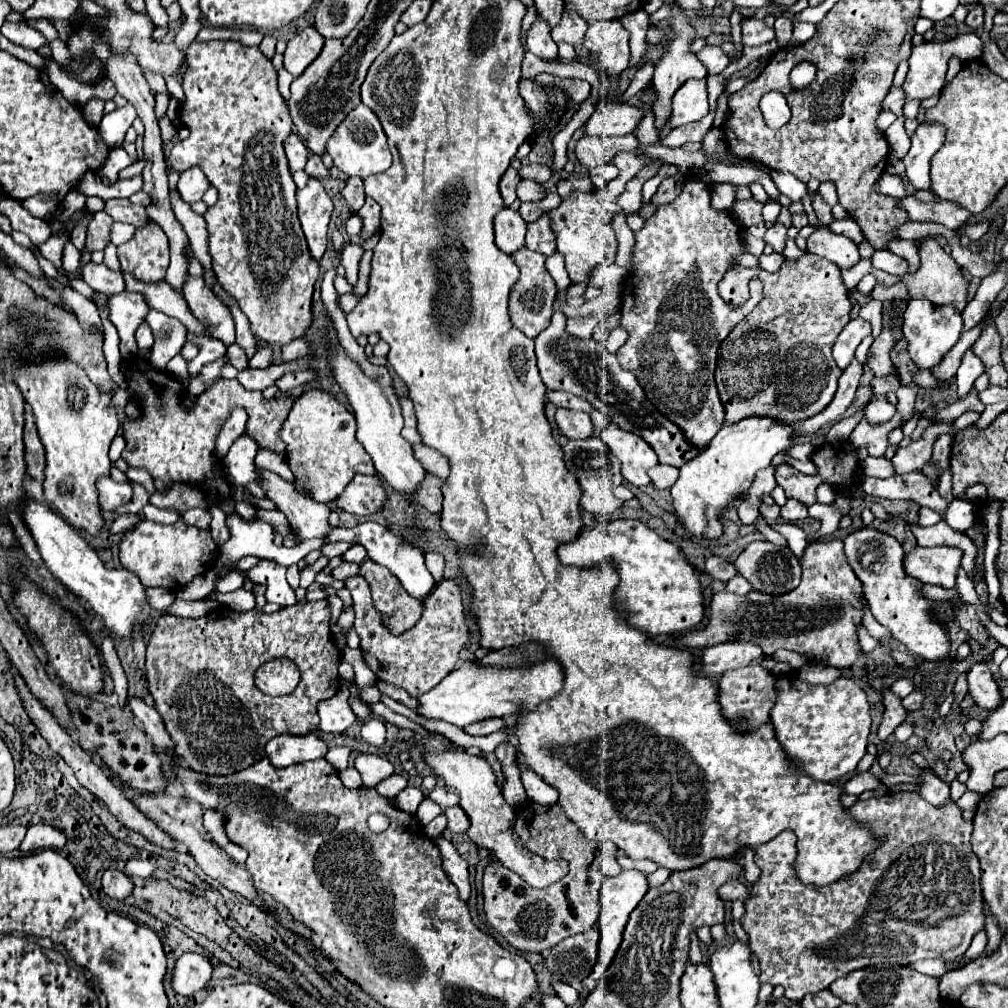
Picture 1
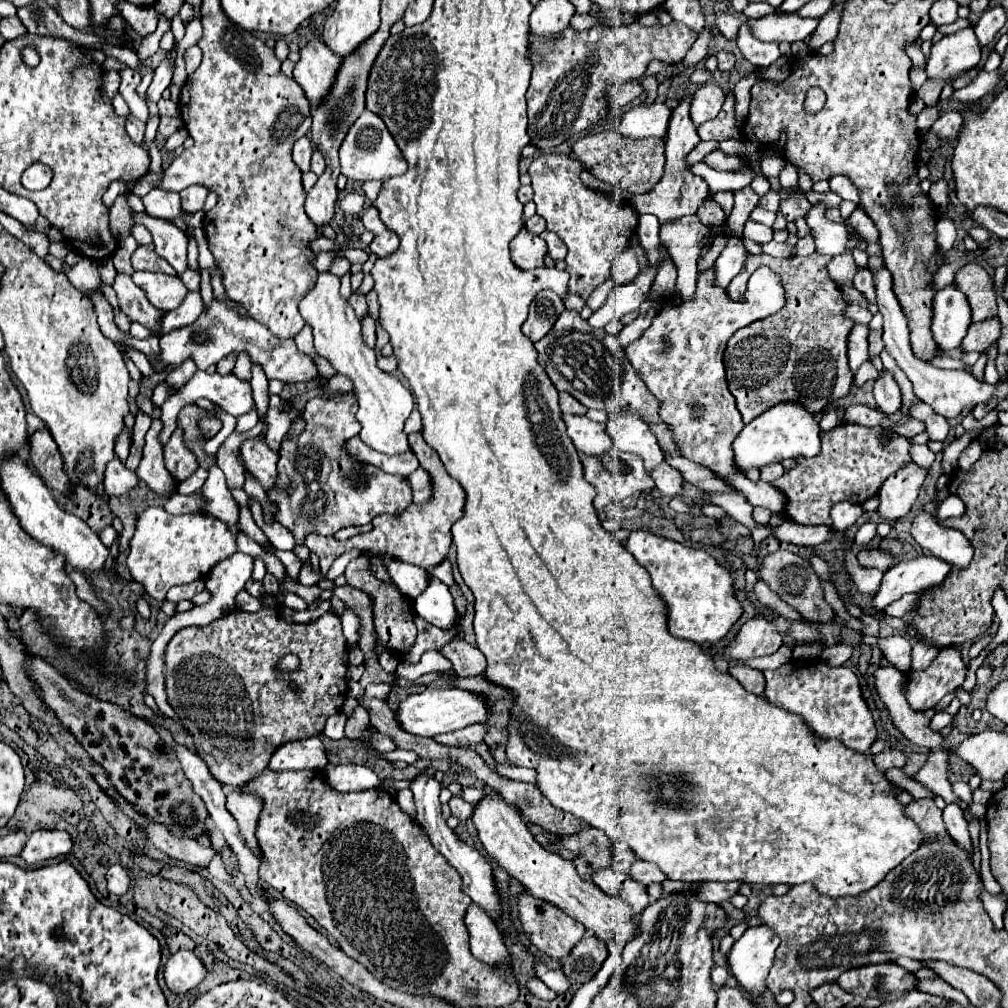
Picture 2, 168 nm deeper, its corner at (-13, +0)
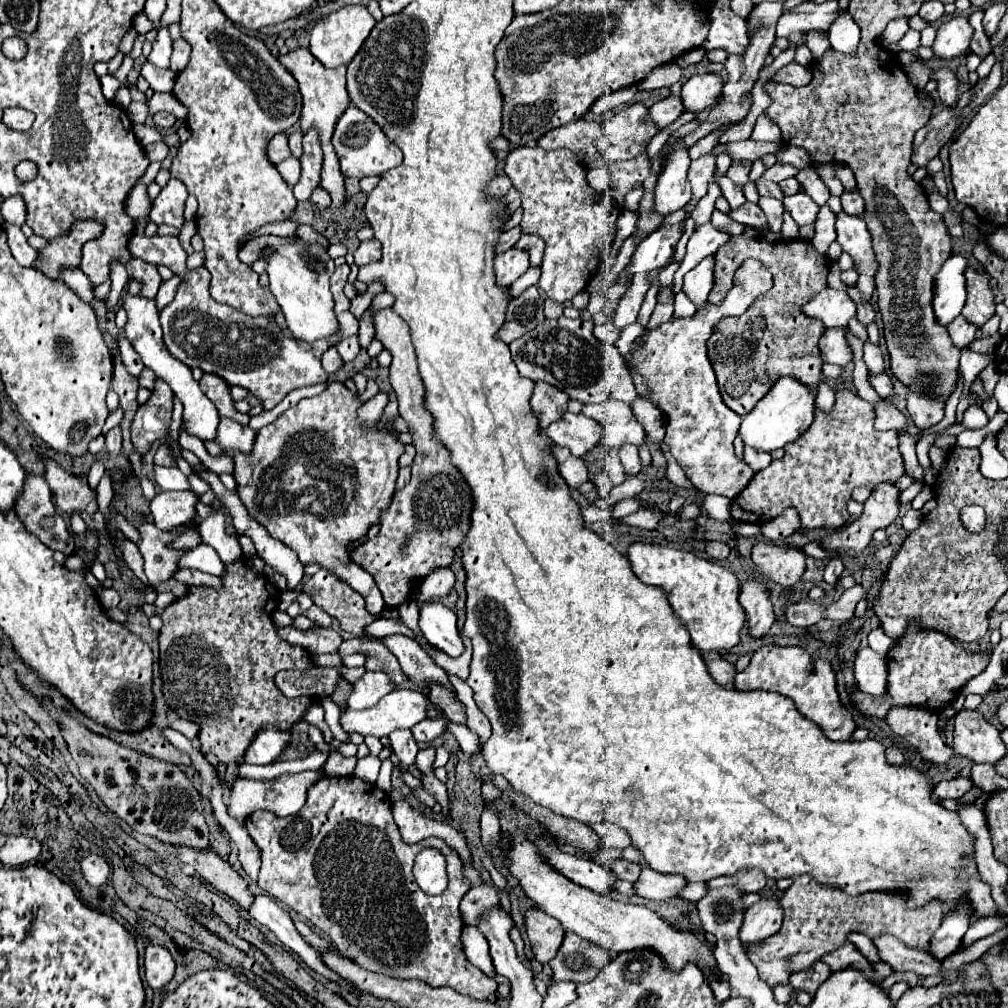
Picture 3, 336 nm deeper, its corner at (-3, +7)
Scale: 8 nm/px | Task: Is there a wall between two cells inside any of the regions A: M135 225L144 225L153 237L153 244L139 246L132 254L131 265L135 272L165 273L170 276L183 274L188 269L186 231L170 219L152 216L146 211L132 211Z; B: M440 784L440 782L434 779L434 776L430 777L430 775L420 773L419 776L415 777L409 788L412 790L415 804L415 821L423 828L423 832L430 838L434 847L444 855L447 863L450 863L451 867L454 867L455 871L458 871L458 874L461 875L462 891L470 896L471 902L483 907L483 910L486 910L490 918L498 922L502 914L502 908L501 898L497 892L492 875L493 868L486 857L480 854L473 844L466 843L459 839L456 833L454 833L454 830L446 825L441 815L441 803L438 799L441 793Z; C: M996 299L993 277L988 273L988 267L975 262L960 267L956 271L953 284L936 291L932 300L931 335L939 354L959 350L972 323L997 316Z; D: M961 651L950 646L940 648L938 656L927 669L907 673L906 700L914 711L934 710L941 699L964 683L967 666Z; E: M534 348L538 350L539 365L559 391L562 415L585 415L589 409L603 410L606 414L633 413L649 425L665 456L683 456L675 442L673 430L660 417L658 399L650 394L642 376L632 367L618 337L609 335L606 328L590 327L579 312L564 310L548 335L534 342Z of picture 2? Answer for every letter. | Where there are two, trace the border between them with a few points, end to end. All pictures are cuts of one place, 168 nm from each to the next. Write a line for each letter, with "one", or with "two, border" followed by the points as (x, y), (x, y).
A: two, border (153, 244), (155, 252), (166, 261), (176, 274)
B: one
C: two, border (952, 285), (965, 296), (969, 305), (970, 319), (973, 322)
D: one
E: two, border (559, 392), (565, 391), (571, 394), (588, 409)

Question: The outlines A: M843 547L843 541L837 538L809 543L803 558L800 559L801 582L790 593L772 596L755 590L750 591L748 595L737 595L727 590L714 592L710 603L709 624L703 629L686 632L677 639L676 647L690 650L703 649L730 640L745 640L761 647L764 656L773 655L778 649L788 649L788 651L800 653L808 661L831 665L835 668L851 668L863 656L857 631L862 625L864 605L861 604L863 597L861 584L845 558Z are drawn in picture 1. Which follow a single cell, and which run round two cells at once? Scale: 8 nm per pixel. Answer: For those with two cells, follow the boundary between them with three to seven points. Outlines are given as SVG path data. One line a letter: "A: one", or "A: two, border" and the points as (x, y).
A: one

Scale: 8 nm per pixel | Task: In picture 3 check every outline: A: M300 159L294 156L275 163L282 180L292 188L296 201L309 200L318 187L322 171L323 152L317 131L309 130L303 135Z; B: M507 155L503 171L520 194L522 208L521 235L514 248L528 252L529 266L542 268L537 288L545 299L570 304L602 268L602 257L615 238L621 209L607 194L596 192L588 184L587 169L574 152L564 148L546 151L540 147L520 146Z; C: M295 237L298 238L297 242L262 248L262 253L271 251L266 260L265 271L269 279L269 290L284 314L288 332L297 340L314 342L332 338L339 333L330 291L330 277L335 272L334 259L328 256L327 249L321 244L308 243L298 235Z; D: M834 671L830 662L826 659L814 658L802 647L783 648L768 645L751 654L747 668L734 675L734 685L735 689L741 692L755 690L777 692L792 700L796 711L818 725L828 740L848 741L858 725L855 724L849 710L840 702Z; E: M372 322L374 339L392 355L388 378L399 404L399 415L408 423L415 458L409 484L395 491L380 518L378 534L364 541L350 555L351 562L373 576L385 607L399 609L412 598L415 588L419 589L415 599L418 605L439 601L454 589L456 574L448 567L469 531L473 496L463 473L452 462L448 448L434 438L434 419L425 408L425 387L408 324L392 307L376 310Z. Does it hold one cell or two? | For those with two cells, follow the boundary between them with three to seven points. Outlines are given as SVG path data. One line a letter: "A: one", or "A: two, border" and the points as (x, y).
A: two, border (299, 159), (299, 177), (291, 187)
B: two, border (521, 234), (531, 233), (537, 235), (544, 242), (541, 266)
C: one
D: one
E: two, border (447, 568), (440, 567), (434, 569), (418, 587)

